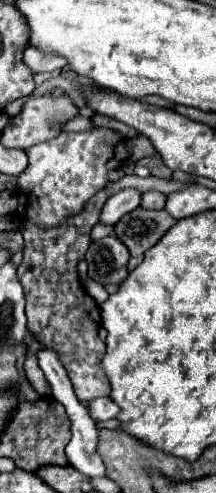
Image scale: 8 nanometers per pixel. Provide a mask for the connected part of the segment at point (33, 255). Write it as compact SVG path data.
M126 175L116 183L108 183L104 189L100 189L86 205L84 209L68 217L64 223L54 227L38 227L34 223L24 221L20 225L20 231L24 235L24 259L18 267L18 277L22 281L24 293L26 293L26 317L28 317L28 329L34 333L38 341L42 341L48 349L54 349L60 353L60 359L72 379L76 397L82 403L88 403L96 397L106 397L110 393L110 383L100 367L102 355L104 355L104 341L98 337L100 327L100 309L94 303L94 299L84 291L84 287L78 281L76 265L80 259L84 259L84 253L88 245L92 243L90 231L98 223L100 211L110 195L126 189L126 187L138 187L138 191L162 191L166 195L180 191L194 181L176 181L176 179L158 179L158 177L146 177L140 179L136 175Z

